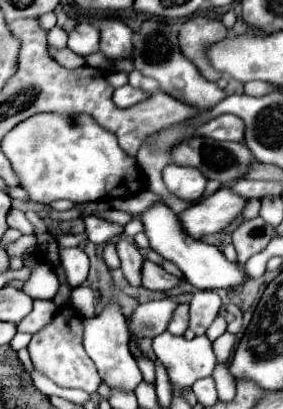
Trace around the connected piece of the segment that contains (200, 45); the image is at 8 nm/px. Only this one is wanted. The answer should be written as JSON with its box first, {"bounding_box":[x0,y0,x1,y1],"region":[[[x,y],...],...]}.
{"bounding_box":[179,16,227,82],"region":[[[203,16],[191,18],[181,26],[181,32],[179,32],[181,52],[185,54],[185,58],[189,58],[199,68],[199,72],[209,82],[217,82],[221,78],[221,74],[217,70],[213,70],[213,66],[209,64],[207,50],[211,44],[221,42],[225,36],[227,36],[227,32],[221,22],[207,20]]]}

